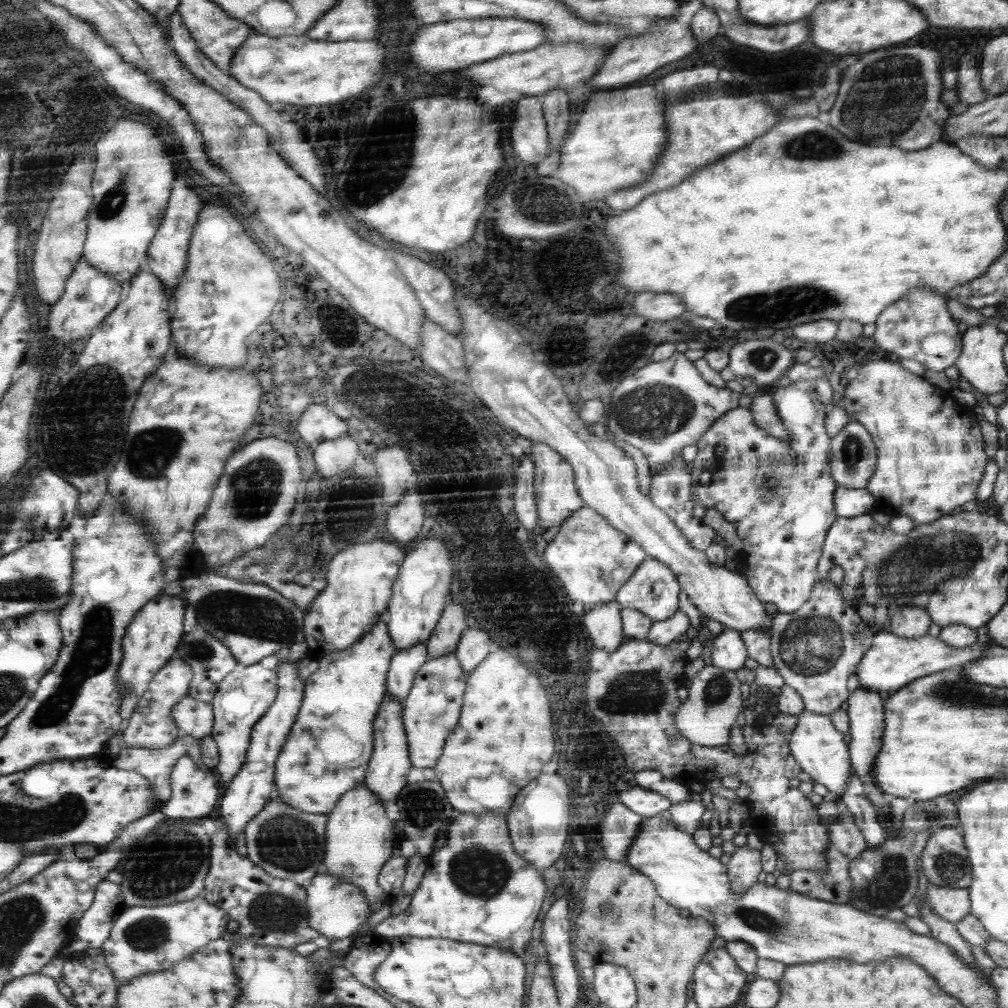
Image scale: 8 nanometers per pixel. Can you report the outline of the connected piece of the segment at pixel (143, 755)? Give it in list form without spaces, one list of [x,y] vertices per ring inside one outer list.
[[[186,735],[181,736],[173,745],[164,749],[147,749],[146,747],[131,747],[124,743],[124,747],[120,756],[114,761],[116,766],[126,770],[137,770],[138,772],[146,775],[146,777],[152,779],[154,793],[156,793],[159,800],[159,806],[166,806],[166,804],[173,798],[173,784],[172,774],[176,764],[186,756],[194,758],[194,760],[200,765],[205,766],[204,755],[202,754],[202,739]]]

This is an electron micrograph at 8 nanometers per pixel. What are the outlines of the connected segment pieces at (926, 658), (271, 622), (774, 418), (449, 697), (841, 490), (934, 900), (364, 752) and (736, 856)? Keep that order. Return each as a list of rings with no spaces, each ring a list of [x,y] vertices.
[[[881,630],[877,639],[873,642],[873,648],[865,654],[860,668],[857,669],[857,680],[854,681],[854,686],[878,692],[882,690],[893,692],[930,673],[970,665],[970,662],[982,658],[988,648],[998,647],[996,641],[992,641],[992,639],[982,643],[976,641],[968,647],[956,648],[944,642],[940,637],[928,634],[924,637],[901,638],[891,632]]]
[[[252,564],[247,570],[252,579],[236,579],[201,570],[198,576],[189,578],[182,585],[187,604],[184,633],[191,632],[200,622],[209,633],[233,649],[239,662],[250,666],[288,649],[290,645],[305,642],[305,610],[298,607],[293,599],[286,598],[259,580],[266,573],[264,565]]]
[[[752,395],[754,402],[749,410],[757,426],[766,430],[766,432],[770,432],[774,438],[788,442],[790,440],[790,433],[788,433],[788,429],[786,429],[782,418],[778,415],[777,407],[773,402],[773,396]]]
[[[455,653],[444,657],[428,657],[414,682],[404,706],[404,725],[408,732],[409,757],[413,766],[434,768],[444,752],[445,742],[457,728],[461,718],[466,671]]]
[[[838,486],[833,499],[838,517],[864,515],[874,510],[874,498],[867,489]]]
[[[929,882],[929,892],[924,897],[924,906],[934,910],[940,918],[957,923],[970,913],[971,900],[968,888],[948,888]]]
[[[383,614],[378,624],[362,636],[357,644],[350,645],[348,649],[325,654],[319,661],[318,669],[305,680],[305,698],[301,710],[276,762],[275,783],[278,799],[290,804],[295,810],[309,814],[325,814],[329,817],[346,792],[365,782],[374,754],[372,723],[387,692],[387,673],[396,650],[385,615]]]
[[[746,845],[737,849],[726,866],[734,894],[742,896],[758,881],[760,852],[752,850]]]

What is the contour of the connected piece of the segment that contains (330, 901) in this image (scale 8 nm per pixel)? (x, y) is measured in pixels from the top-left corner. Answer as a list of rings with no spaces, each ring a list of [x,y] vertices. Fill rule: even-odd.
[[[319,872],[314,880],[310,881],[305,889],[308,891],[309,923],[314,930],[321,931],[321,936],[328,941],[337,941],[342,938],[353,937],[364,930],[373,913],[369,899],[366,898],[362,887],[340,880],[334,874]]]

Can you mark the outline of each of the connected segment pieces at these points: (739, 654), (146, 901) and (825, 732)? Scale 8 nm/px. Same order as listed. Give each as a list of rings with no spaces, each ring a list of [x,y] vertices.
[[[724,627],[723,632],[714,639],[712,665],[726,670],[741,669],[749,660],[748,647],[745,645],[743,632]]]
[[[164,824],[152,836],[140,839],[131,854],[115,868],[129,906],[168,906],[205,896],[206,880],[213,867],[213,840],[202,824]]]
[[[803,708],[797,718],[798,725],[794,727],[792,740],[789,742],[793,757],[801,763],[802,771],[810,774],[812,782],[824,784],[828,791],[836,792],[838,796],[844,795],[853,774],[849,745],[844,741],[845,734],[834,726],[831,715],[814,713]]]

